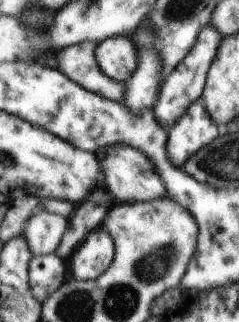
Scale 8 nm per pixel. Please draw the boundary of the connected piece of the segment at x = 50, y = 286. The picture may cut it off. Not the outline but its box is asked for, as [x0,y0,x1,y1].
[30,253,66,305]

